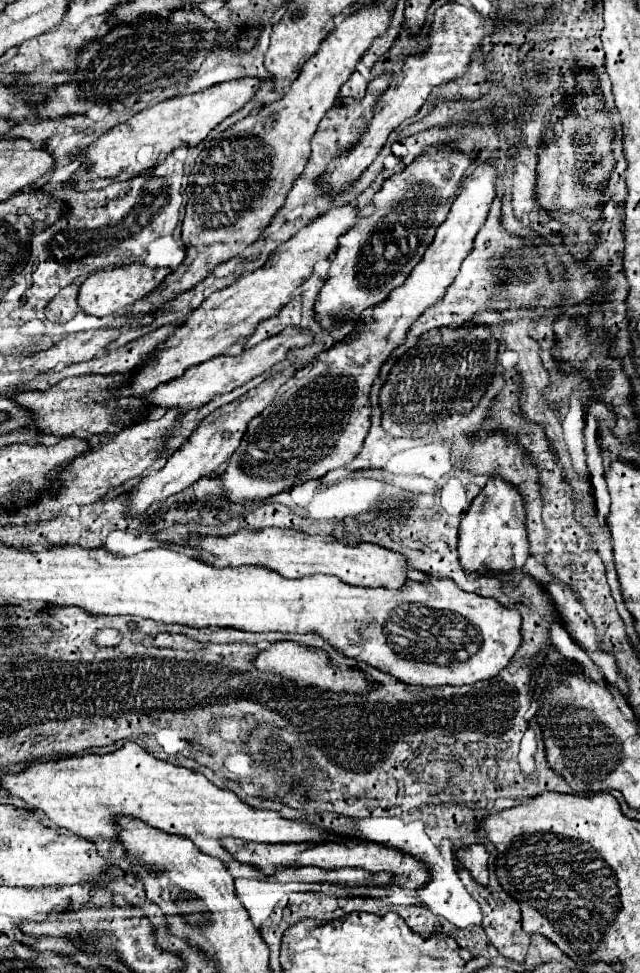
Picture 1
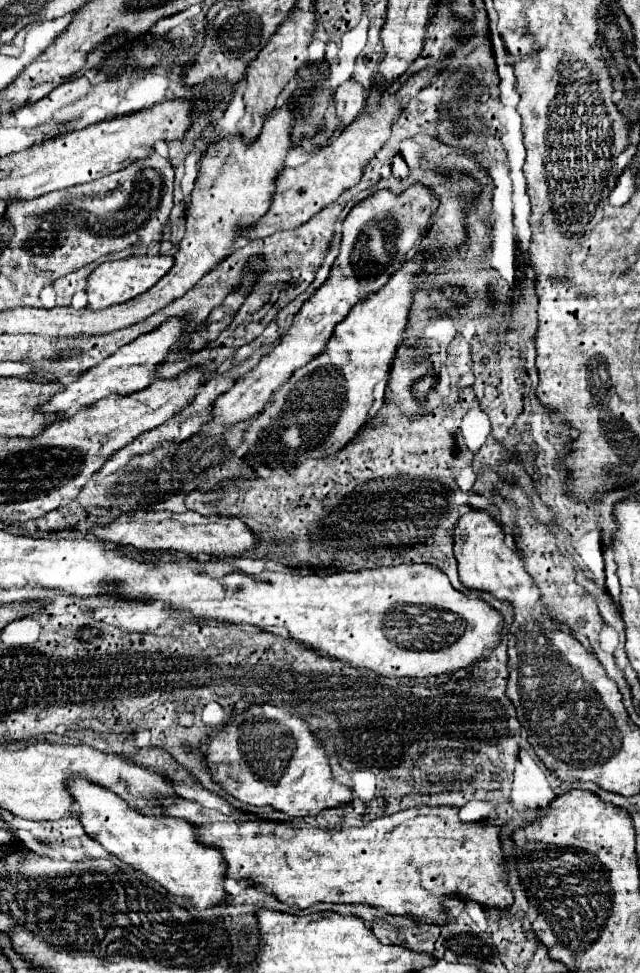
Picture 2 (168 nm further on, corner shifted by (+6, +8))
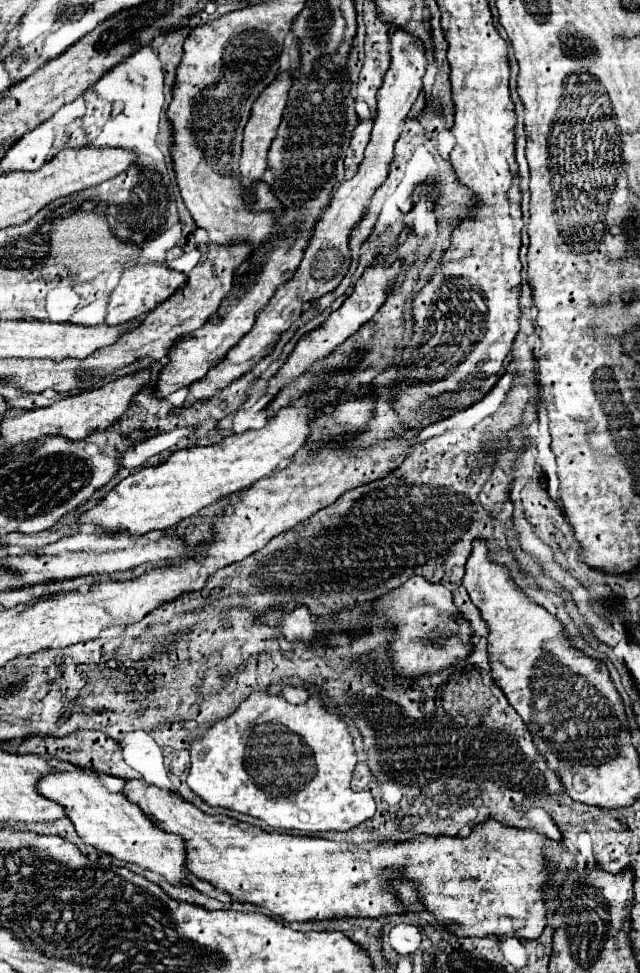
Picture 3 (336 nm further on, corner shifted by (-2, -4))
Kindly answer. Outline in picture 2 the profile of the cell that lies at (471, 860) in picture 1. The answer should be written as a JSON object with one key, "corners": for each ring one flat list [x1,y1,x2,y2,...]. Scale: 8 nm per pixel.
{"corners":[[173,798,167,802,167,816,185,818,189,824,201,828,197,838,221,850,227,876,241,880,253,878,255,886,273,894,285,904,297,904,299,908,307,908,315,902,365,902,371,906,379,906,389,914,407,916,411,920,421,920,427,924,445,922,447,914,441,906,445,896,469,896,471,900,483,906,509,908,513,904,513,894,507,888,507,878,501,868,503,852,499,846,499,826,485,826,481,822,463,824,457,818,459,808,451,806,419,806,401,810,391,816,375,818,373,822,361,828,291,828,285,824,285,830,275,822,261,820,233,820,219,818,217,810,205,810,201,804,185,798]]}

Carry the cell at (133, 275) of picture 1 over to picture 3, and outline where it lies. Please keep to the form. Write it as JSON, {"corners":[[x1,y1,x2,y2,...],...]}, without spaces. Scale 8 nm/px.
{"corners":[[137,264,123,272,117,288,111,294,109,308,107,308,107,324,109,326,121,326,127,322,133,322,135,318,155,310,161,302,171,298,179,288,187,284,187,276,181,272,175,272,163,264]]}

